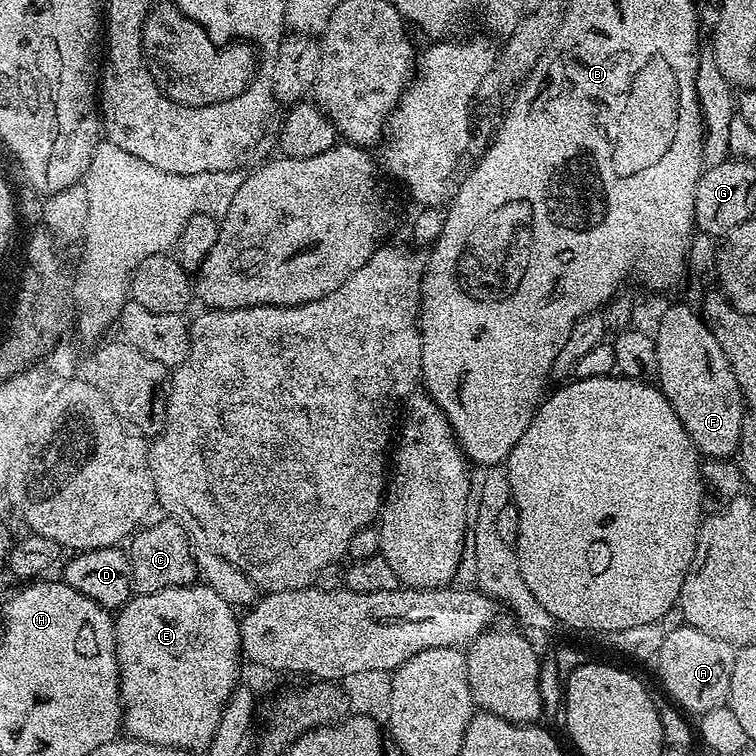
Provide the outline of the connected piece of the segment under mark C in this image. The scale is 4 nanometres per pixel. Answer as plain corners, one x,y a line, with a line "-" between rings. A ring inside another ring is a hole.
171,518
163,519
157,524
149,523
141,527
127,545
126,551
132,571
132,590
137,596
154,594
168,587
182,587
197,583
198,569
196,556
194,551
192,552
193,541
179,522

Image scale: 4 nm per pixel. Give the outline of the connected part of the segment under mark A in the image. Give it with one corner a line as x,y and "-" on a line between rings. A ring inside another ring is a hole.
683,627
664,633
662,650
658,650
654,667
660,675
667,699
685,713
699,714
727,705
730,678
734,674
737,649
714,634
702,634
697,628

